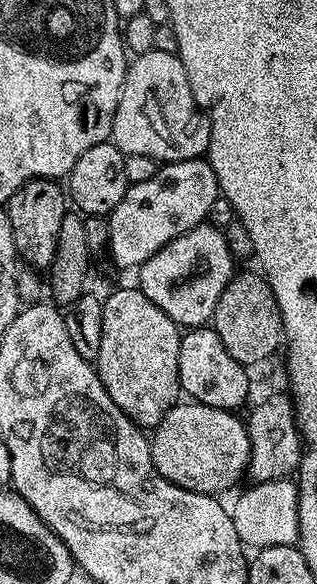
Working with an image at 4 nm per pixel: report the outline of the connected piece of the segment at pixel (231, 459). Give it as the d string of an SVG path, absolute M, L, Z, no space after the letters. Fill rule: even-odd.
M180 401L162 417L150 435L152 463L156 472L176 487L215 496L224 491L248 463L248 429L243 418L232 411L195 401Z

